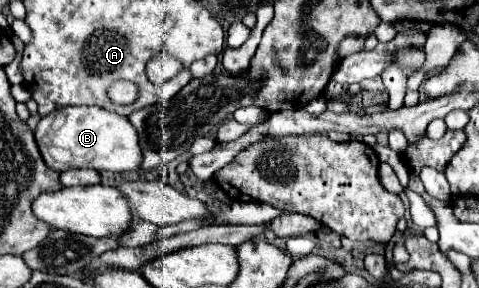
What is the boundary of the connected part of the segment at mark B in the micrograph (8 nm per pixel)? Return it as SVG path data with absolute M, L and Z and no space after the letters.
M63 107L53 111L51 115L43 117L35 129L35 141L39 145L39 151L43 155L43 161L55 169L55 171L67 171L67 169L85 169L93 167L95 171L135 171L141 167L141 149L139 149L139 137L135 133L135 127L131 121L123 115L117 115L115 111L107 111L103 107Z

